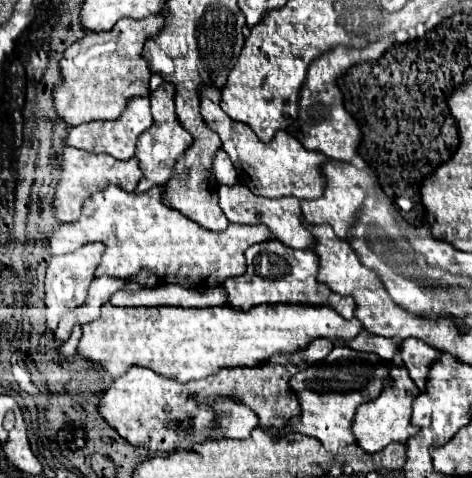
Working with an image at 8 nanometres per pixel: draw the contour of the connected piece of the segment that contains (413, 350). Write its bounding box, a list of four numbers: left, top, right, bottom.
[397,338,439,390]

